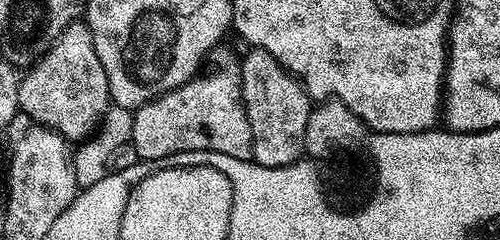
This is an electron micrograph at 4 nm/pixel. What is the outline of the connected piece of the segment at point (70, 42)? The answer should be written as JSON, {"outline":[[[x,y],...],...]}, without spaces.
{"outline":[[[76,20],[69,28],[65,28],[65,32],[61,32],[61,36],[44,49],[38,61],[19,80],[20,111],[42,123],[43,126],[55,130],[72,144],[86,139],[96,129],[103,115],[107,113],[110,102],[109,80],[105,76],[105,68],[95,51],[91,29],[83,20]]]}

